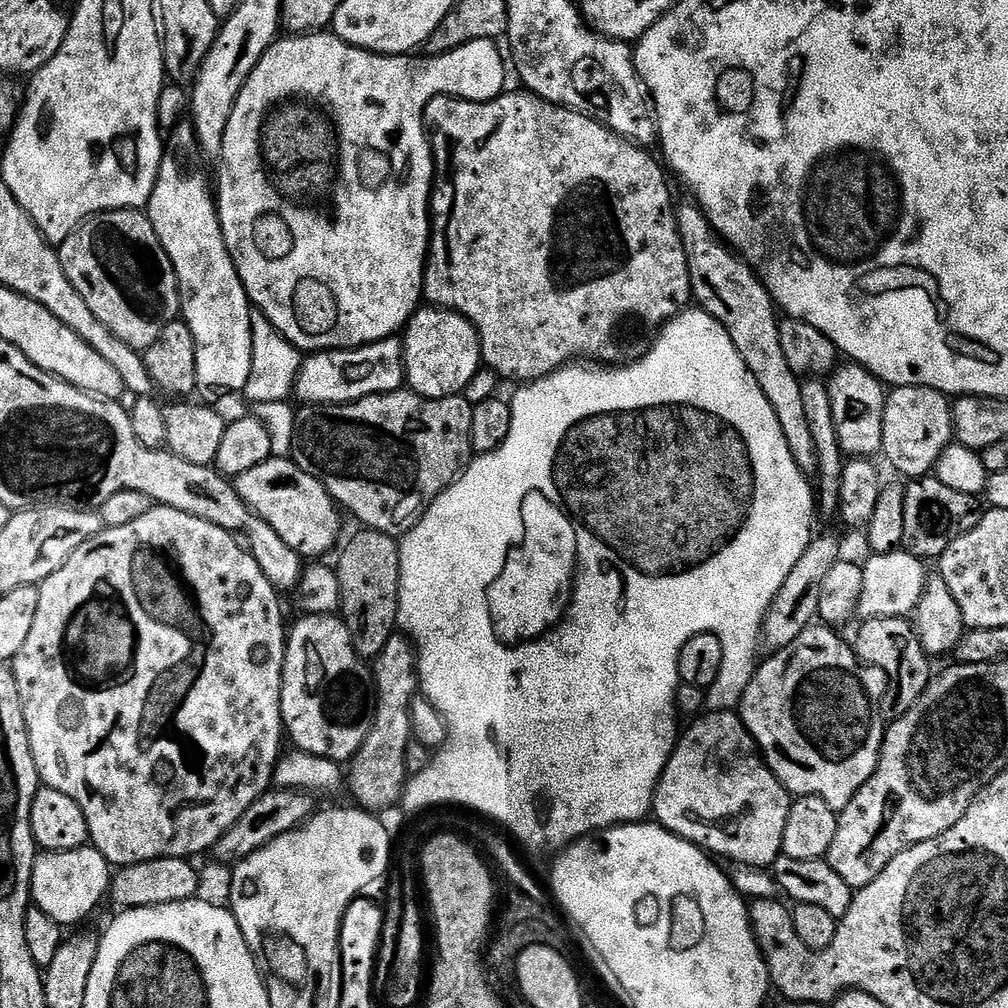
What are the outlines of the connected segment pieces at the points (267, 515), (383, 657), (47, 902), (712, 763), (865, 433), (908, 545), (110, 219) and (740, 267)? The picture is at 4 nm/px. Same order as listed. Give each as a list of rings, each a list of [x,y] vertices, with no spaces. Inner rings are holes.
[[[272,454],[268,460],[235,477],[234,483],[242,502],[246,502],[246,506],[250,506],[256,515],[261,516],[277,532],[278,538],[282,538],[282,542],[286,542],[286,546],[290,546],[290,550],[294,550],[301,558],[324,558],[335,546],[336,539],[340,536],[341,509],[326,490],[326,486],[322,486],[318,478],[306,474],[306,470],[299,468],[295,460]]]
[[[392,635],[384,649],[374,657],[370,671],[378,689],[374,696],[374,719],[364,745],[347,765],[346,788],[348,784],[349,794],[356,799],[353,801],[365,812],[384,814],[387,808],[401,803],[406,787],[404,755],[413,739],[410,709],[418,692],[413,645],[403,635]]]
[[[85,846],[65,852],[41,851],[32,867],[32,904],[61,926],[80,924],[110,892],[113,865],[96,848]]]
[[[735,711],[708,712],[691,722],[688,733],[677,739],[676,748],[656,787],[656,799],[652,802],[655,823],[697,844],[713,857],[725,856],[733,860],[733,865],[771,869],[784,851],[782,838],[786,834],[786,818],[792,809],[793,797],[764,763],[756,741]]]
[[[848,362],[837,367],[827,381],[830,406],[833,407],[837,442],[844,454],[852,458],[872,458],[883,449],[882,422],[884,421],[885,385],[873,372],[867,372],[861,364]]]
[[[929,474],[916,478],[907,485],[906,498],[906,530],[903,547],[921,558],[940,557],[962,534],[974,530],[982,515],[980,500],[970,494],[958,494],[958,490],[950,490],[950,486],[942,486],[935,475]],[[912,484],[912,485],[911,485]]]
[[[119,208],[113,212],[101,212],[74,229],[70,238],[59,245],[58,251],[66,278],[70,278],[74,290],[82,294],[94,318],[98,318],[98,322],[106,325],[119,340],[132,348],[147,350],[162,334],[165,326],[181,315],[180,283],[176,271],[162,242],[158,242],[158,234],[154,234],[150,218],[143,211]]]
[[[689,202],[679,205],[676,221],[688,255],[695,303],[703,311],[709,312],[724,327],[726,334],[730,334],[750,374],[758,378],[758,386],[762,386],[766,402],[774,406],[774,414],[782,426],[782,434],[786,434],[786,442],[790,446],[790,454],[794,454],[794,462],[798,462],[805,474],[815,473],[815,444],[811,438],[809,423],[806,422],[805,409],[802,407],[802,380],[794,374],[794,370],[790,370],[790,362],[786,362],[786,354],[782,354],[780,320],[778,309],[772,303],[772,295],[766,290],[753,265],[725,247],[712,225],[708,223],[708,217],[701,212],[699,204]]]

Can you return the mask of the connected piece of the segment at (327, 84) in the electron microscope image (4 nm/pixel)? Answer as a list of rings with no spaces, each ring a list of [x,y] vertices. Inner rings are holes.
[[[328,30],[309,32],[308,35],[289,35],[285,39],[277,39],[275,44],[271,44],[262,62],[254,66],[246,86],[242,86],[238,94],[238,102],[234,102],[230,122],[226,122],[226,138],[222,142],[220,156],[224,160],[224,172],[228,175],[228,188],[221,192],[219,189],[218,192],[222,234],[248,299],[258,309],[259,315],[261,312],[273,324],[270,324],[271,327],[293,347],[308,354],[360,348],[395,337],[422,304],[428,245],[433,239],[430,201],[434,179],[432,146],[424,126],[425,106],[435,96],[455,96],[457,100],[473,100],[479,104],[496,100],[506,91],[504,83],[508,80],[508,72],[510,76],[510,68],[501,45],[495,40],[466,42],[466,46],[458,46],[458,50],[450,50],[441,56],[381,56],[378,52],[367,52],[350,46]]]

